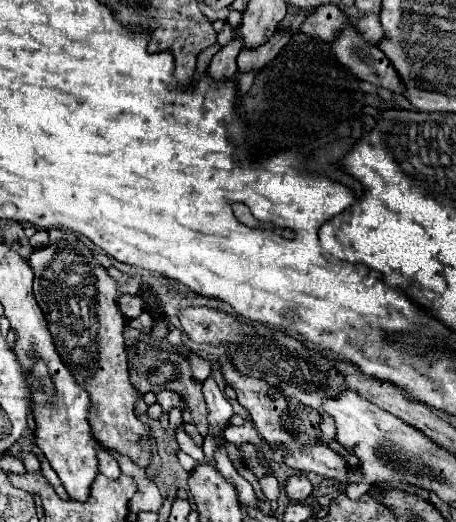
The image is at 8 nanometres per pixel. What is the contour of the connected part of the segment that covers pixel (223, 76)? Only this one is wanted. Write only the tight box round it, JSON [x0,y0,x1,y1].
[208,34,242,80]

